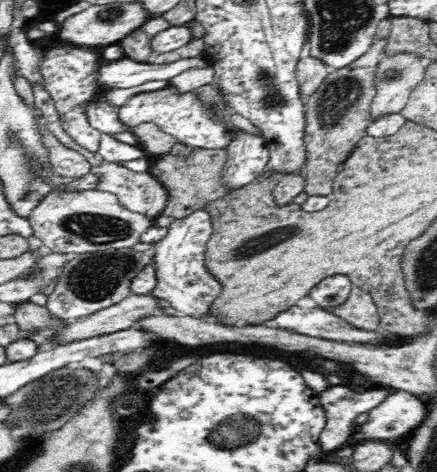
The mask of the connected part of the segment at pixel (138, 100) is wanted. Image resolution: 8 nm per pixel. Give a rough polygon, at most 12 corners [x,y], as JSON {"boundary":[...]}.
{"boundary":[[192,91],[135,94],[130,130],[153,123],[187,146],[226,149],[231,131]]}

